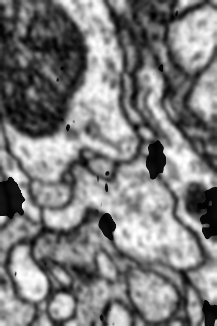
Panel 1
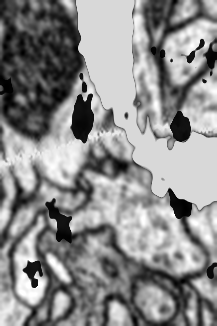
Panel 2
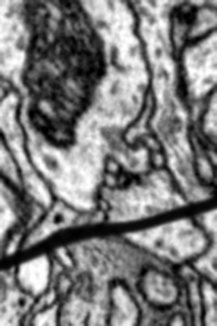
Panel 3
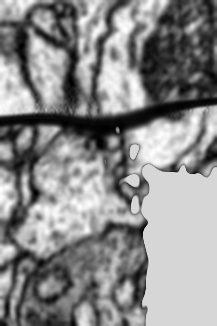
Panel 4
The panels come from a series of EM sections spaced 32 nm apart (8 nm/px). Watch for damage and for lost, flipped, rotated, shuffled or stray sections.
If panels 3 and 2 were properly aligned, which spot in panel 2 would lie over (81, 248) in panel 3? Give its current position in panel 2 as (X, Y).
(81, 268)

